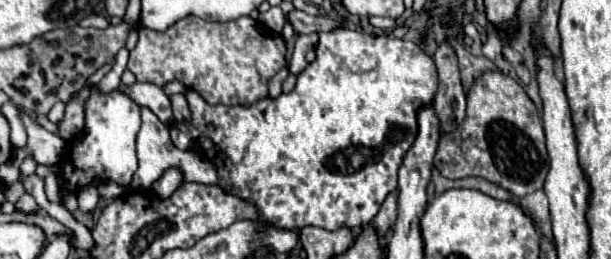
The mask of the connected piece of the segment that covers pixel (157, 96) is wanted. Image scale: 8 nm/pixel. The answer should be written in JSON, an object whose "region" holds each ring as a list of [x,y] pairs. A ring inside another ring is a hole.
{"region":[[[136,82],[132,86],[128,86],[126,90],[126,96],[130,96],[140,108],[150,108],[160,122],[164,124],[172,124],[172,108],[170,108],[170,100],[166,96],[166,92],[160,88],[160,86],[154,86],[154,84],[148,84],[148,82]]]}

